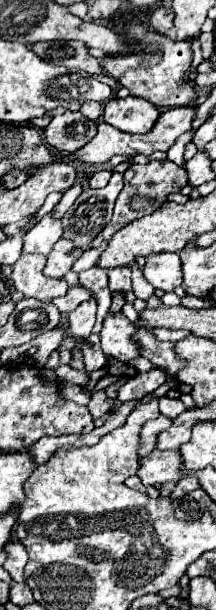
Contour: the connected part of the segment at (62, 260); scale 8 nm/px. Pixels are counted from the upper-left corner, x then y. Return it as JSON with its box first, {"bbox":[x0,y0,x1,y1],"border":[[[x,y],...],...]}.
{"bbox":[44,238,80,278],"border":[[[60,238],[60,240],[54,244],[52,252],[48,254],[48,262],[46,262],[44,274],[50,276],[50,278],[64,278],[64,276],[70,272],[72,264],[74,264],[74,260],[76,260],[78,256],[80,256],[80,252],[74,250],[74,244],[72,244],[70,240]]]}

